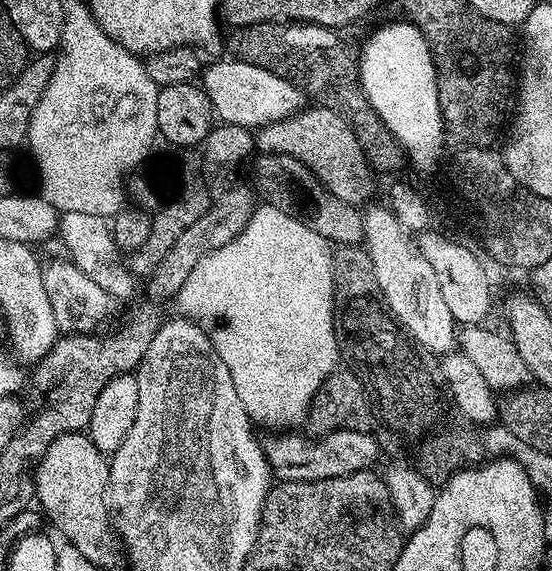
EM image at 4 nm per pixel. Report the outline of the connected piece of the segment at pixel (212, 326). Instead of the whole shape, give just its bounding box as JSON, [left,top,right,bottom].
[175,206,339,430]

